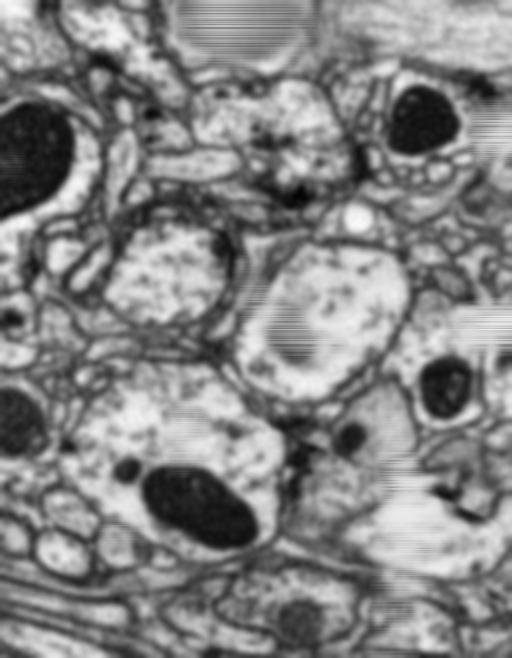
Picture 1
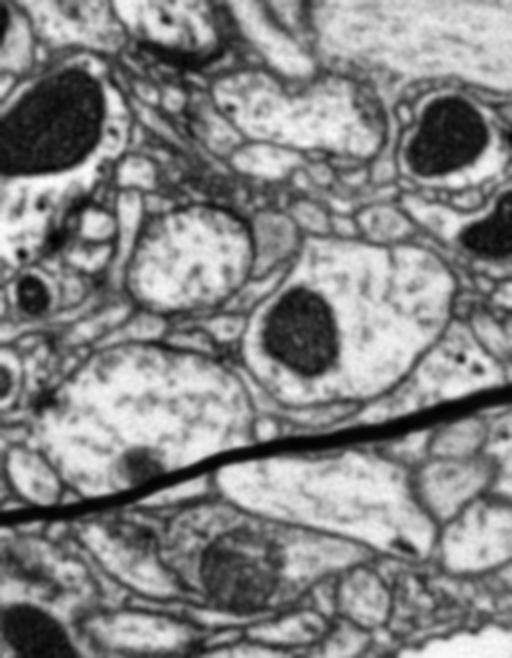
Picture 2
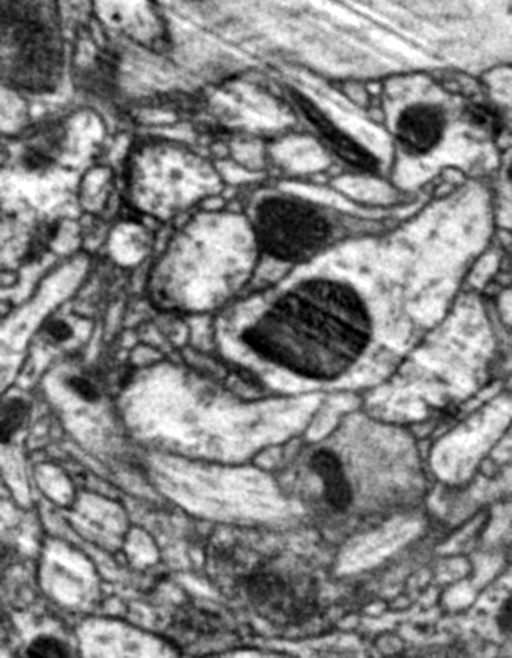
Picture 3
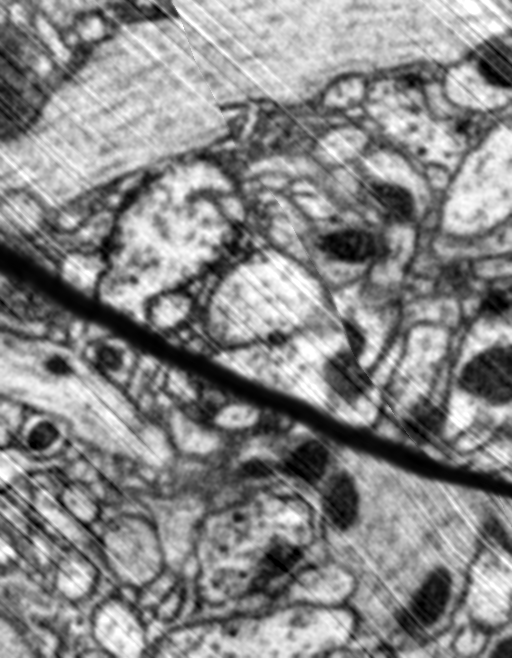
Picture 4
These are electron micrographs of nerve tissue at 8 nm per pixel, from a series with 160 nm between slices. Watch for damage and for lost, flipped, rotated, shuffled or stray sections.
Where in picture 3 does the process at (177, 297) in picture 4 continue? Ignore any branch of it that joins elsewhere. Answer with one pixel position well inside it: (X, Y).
(128, 245)

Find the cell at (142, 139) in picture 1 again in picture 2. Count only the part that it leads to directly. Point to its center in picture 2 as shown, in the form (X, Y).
(210, 128)

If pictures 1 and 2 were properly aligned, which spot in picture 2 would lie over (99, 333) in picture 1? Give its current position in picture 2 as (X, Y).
(113, 311)

